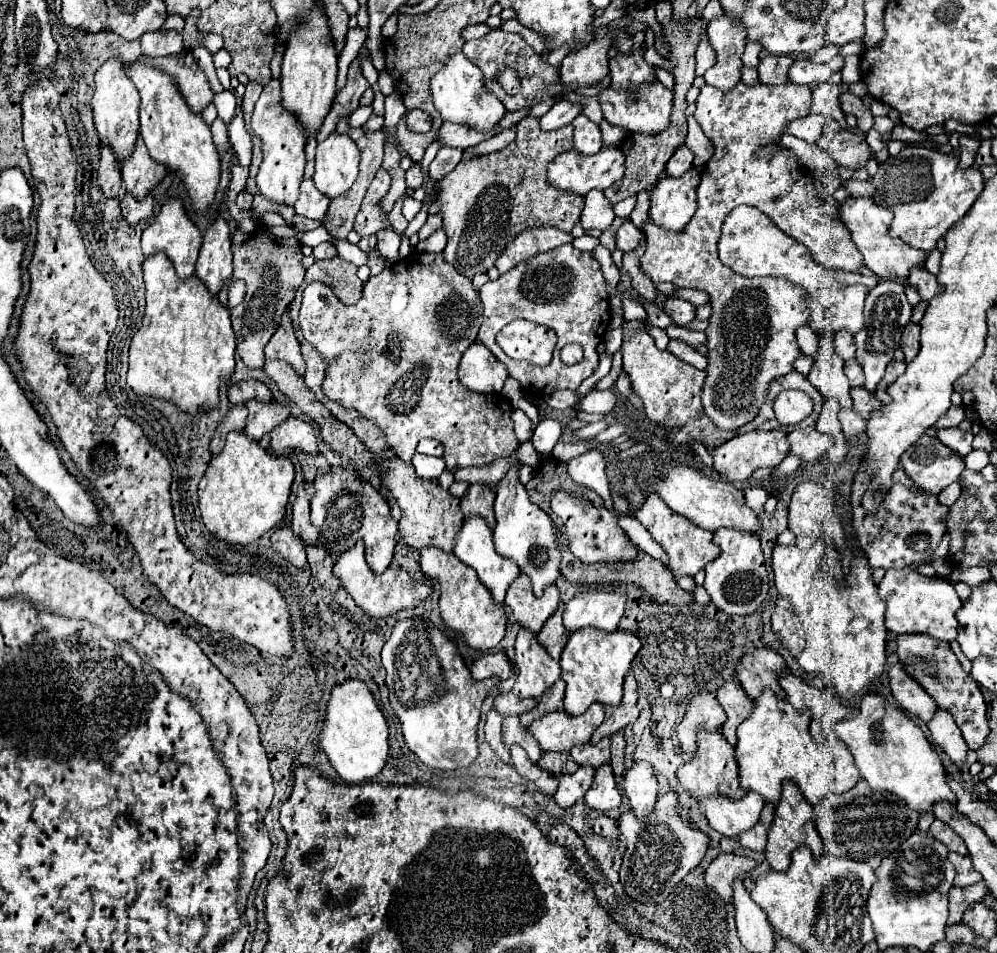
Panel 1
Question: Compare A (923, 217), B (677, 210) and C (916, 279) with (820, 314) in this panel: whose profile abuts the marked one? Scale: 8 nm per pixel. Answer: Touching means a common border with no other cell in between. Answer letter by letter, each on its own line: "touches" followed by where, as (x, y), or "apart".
A: apart
B: apart
C: apart

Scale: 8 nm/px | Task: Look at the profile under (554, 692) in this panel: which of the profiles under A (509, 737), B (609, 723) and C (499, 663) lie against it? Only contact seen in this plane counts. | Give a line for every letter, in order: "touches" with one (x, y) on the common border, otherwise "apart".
A: touches (521, 724)
B: apart
C: apart

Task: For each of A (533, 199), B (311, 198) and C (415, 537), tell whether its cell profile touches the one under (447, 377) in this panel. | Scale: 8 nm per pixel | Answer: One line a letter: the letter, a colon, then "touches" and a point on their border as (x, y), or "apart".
A: touches (454, 267)
B: apart
C: touches (362, 416)

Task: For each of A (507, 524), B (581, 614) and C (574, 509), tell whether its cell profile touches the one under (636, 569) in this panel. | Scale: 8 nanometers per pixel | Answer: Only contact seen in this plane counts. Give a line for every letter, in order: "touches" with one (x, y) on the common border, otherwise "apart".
A: touches (559, 562)
B: touches (610, 585)
C: touches (600, 561)

